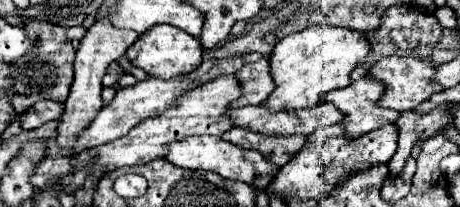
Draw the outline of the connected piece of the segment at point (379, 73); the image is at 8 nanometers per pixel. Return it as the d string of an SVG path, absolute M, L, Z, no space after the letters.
M387 56L387 58L381 58L371 70L369 70L369 76L371 78L377 78L381 82L385 82L385 94L383 94L383 100L381 104L385 108L393 108L393 110L399 110L399 112L405 112L405 110L413 110L417 108L419 104L423 104L425 100L429 100L429 96L433 92L441 92L443 88L439 84L433 82L433 76L437 72L437 64L433 60L419 60L419 58L399 58L399 56Z

